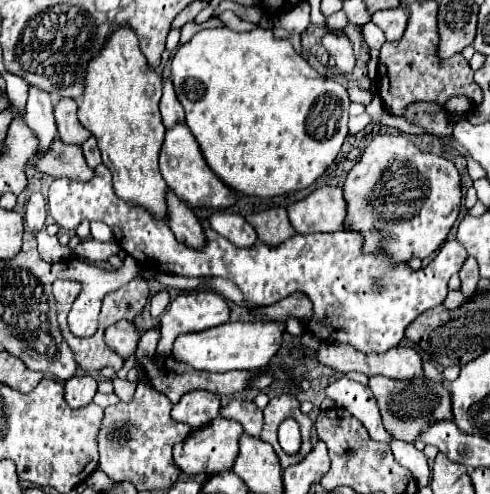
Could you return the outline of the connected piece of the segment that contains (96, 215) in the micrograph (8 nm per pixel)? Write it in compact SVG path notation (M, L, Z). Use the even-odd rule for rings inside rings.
M105 164L97 166L95 176L89 182L69 178L53 180L49 186L47 206L55 224L67 232L75 232L85 218L89 222L105 222L113 230L115 240L119 238L119 246L145 270L203 270L169 274L229 278L241 288L245 300L257 306L269 306L301 292L313 302L313 318L307 322L311 334L319 340L347 342L363 352L387 352L397 346L405 336L405 328L419 314L439 306L445 300L449 292L449 278L461 270L469 256L457 238L451 238L425 268L413 272L407 264L393 266L381 252L363 254L361 234L347 230L331 234L295 234L279 246L255 242L255 246L237 248L227 242L227 238L215 234L207 218L201 218L207 242L201 250L195 250L177 242L171 228L163 220L157 220L141 206L117 198L111 186L111 172Z

